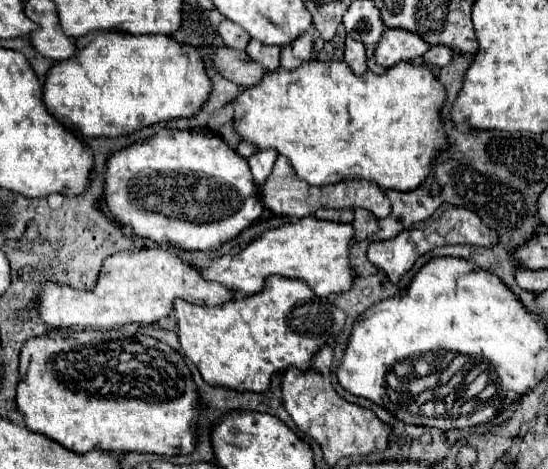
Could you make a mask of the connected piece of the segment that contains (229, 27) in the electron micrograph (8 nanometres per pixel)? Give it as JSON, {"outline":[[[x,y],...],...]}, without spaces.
{"outline":[[[226,19],[218,25],[218,35],[226,43],[226,47],[232,47],[232,49],[244,49],[250,41],[250,35],[242,27],[238,27],[236,23],[226,21]]]}

